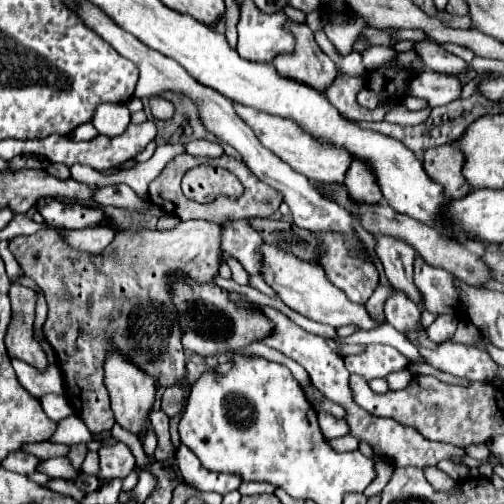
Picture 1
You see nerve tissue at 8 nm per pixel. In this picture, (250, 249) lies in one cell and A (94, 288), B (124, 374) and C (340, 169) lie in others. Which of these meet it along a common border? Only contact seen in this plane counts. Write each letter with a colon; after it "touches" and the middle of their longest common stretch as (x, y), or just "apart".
A: touches (220, 237)
B: apart
C: apart

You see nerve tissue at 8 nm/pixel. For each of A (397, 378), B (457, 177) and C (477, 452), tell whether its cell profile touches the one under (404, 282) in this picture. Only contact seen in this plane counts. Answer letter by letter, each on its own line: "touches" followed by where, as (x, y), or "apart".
A: apart
B: apart
C: apart

